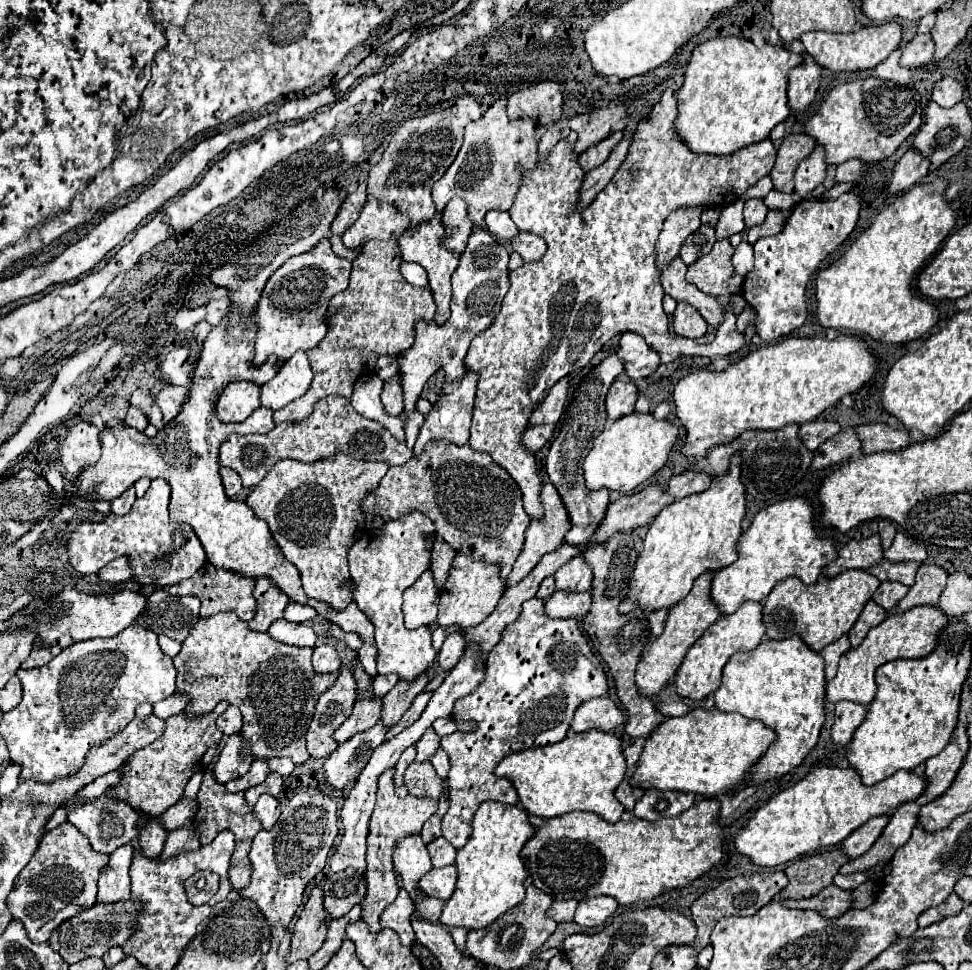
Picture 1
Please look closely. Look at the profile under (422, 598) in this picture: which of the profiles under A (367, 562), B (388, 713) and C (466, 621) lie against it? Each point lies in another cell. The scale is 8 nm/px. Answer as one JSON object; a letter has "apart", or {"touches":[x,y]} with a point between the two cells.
{"A":{"touches":[401,606]},"B":"apart","C":{"touches":[437,607]}}

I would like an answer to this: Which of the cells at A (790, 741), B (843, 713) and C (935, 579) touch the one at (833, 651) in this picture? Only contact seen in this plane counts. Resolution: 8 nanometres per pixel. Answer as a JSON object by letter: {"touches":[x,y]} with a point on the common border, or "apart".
{"A":{"touches":[823,666]},"B":"apart","C":"apart"}

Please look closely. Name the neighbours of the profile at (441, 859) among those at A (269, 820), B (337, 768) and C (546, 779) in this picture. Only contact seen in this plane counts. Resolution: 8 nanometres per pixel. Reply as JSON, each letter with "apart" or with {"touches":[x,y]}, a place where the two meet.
{"A":"apart","B":"apart","C":"apart"}

